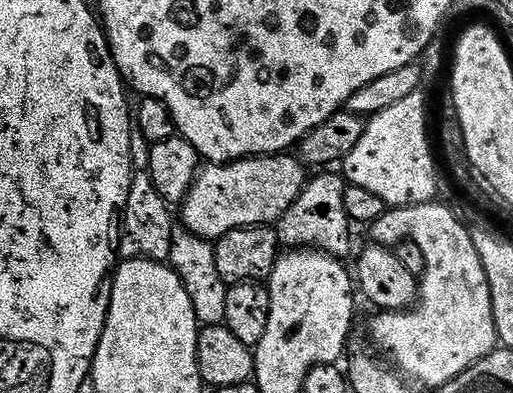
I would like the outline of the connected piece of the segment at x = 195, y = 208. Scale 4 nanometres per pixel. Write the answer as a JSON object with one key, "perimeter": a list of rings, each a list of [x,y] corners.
{"perimeter":[[[249,156],[220,164],[224,166],[203,167],[182,203],[183,229],[193,238],[219,240],[243,226],[279,223],[306,190],[303,164],[296,158],[284,157],[288,156]]]}

